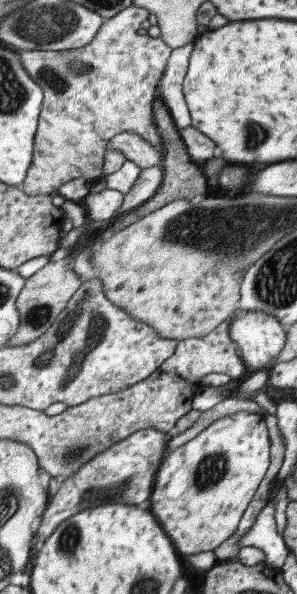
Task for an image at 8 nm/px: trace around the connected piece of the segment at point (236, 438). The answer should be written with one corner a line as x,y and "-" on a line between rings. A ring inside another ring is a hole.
238,411
215,420
163,458
151,488
150,511
179,553
191,555
213,551
238,530
244,511
270,467
270,449
265,415

